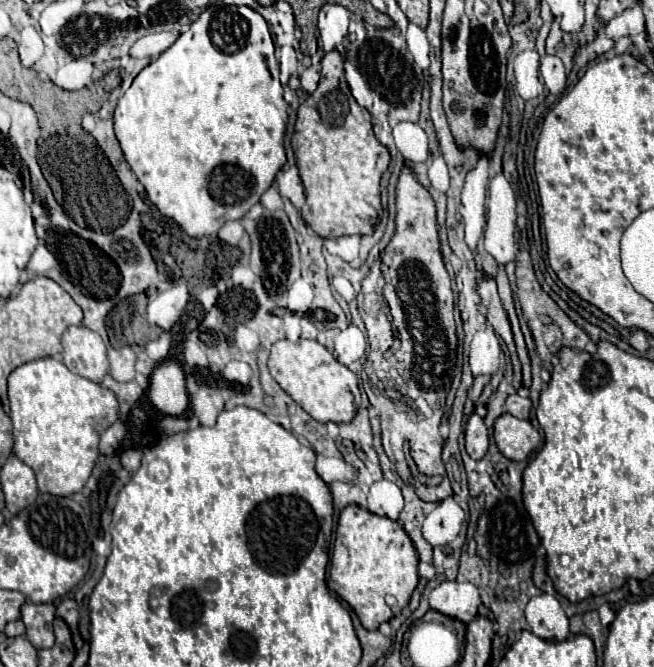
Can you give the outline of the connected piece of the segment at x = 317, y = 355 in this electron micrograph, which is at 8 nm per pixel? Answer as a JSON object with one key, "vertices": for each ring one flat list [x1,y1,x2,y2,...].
{"vertices":[[278,340,272,346,270,360,268,360,270,374,280,384,280,388,300,404,314,420,318,422,352,422,356,416,359,398,361,395,359,381,344,364,340,364,320,342,316,340]]}

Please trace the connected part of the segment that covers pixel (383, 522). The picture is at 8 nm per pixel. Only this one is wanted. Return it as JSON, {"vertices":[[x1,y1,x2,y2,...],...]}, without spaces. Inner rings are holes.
{"vertices":[[346,506,338,518,328,588,350,604,366,630,378,630,382,622,388,622,396,612,402,612,416,586,418,556,404,528,366,508],[390,598,396,600,396,606,390,606]]}

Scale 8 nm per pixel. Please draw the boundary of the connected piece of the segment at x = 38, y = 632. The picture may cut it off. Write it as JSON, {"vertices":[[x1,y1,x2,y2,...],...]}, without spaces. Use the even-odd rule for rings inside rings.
{"vertices":[[26,602,22,608,22,622,26,626,26,638,30,644,38,650,42,648,52,648,54,644,54,632,52,632,52,622,54,622,54,604,34,604]]}

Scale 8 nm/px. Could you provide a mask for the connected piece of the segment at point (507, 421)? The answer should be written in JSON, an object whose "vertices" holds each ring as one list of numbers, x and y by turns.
{"vertices":[[504,412,494,422,494,440,508,460,526,460,542,446,542,436,528,422]]}

